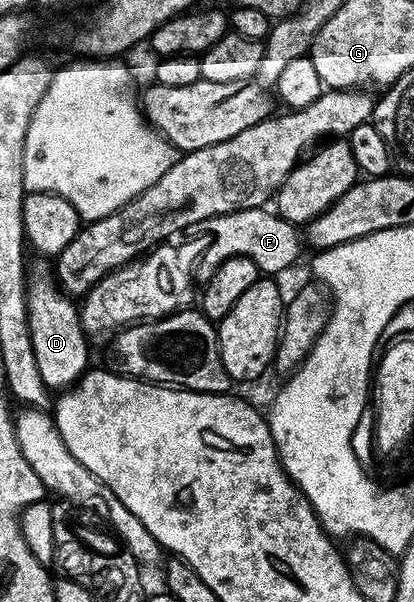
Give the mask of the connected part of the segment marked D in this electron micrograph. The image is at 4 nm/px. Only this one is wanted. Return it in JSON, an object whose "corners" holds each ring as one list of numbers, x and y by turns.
{"corners":[[40,271,28,280,28,316,30,317,30,341,34,341,34,358,38,361,38,373,49,389,67,389,89,370,88,342,84,324,80,322,77,304,72,304,64,291,58,289,53,272]]}

